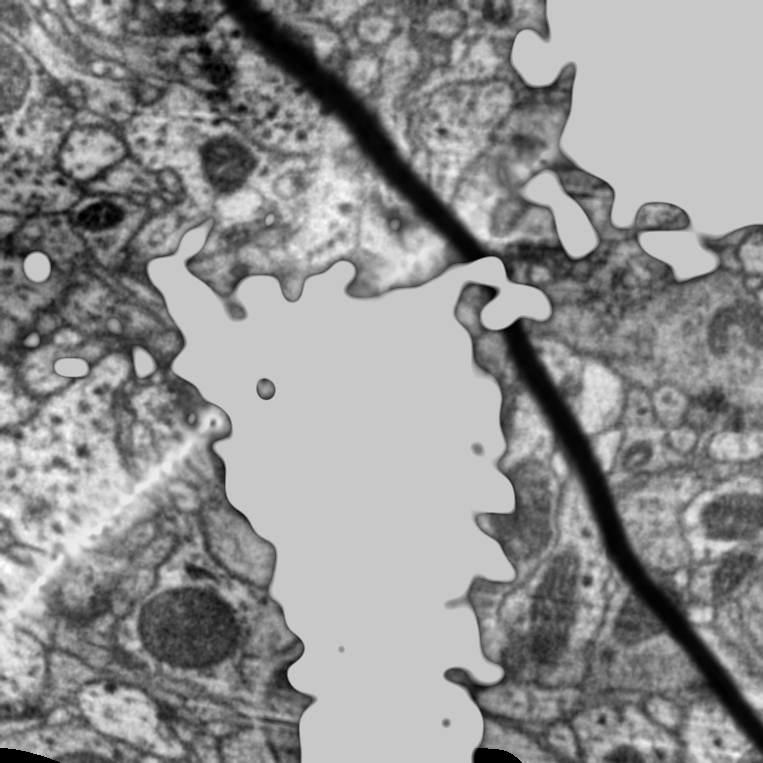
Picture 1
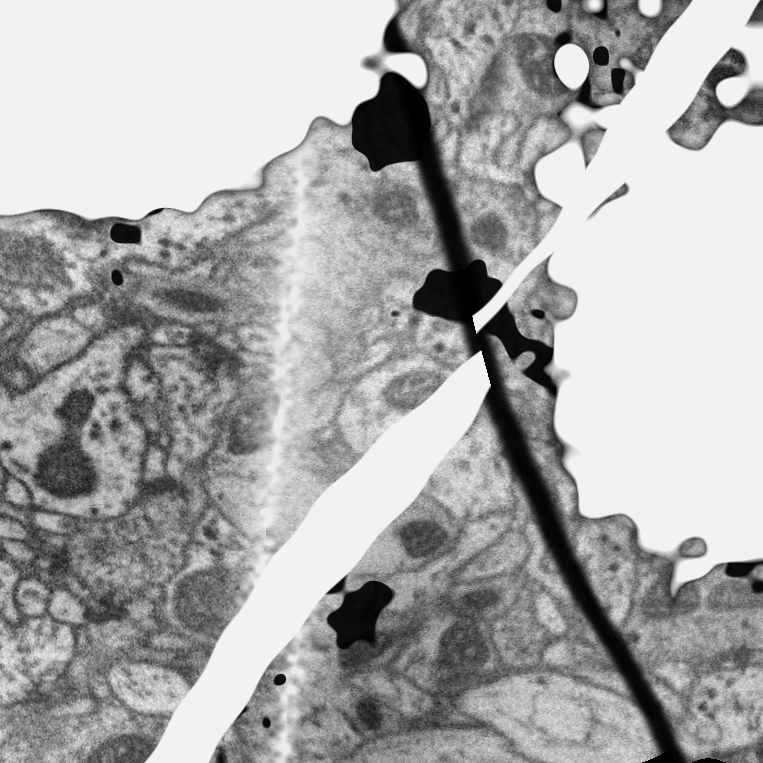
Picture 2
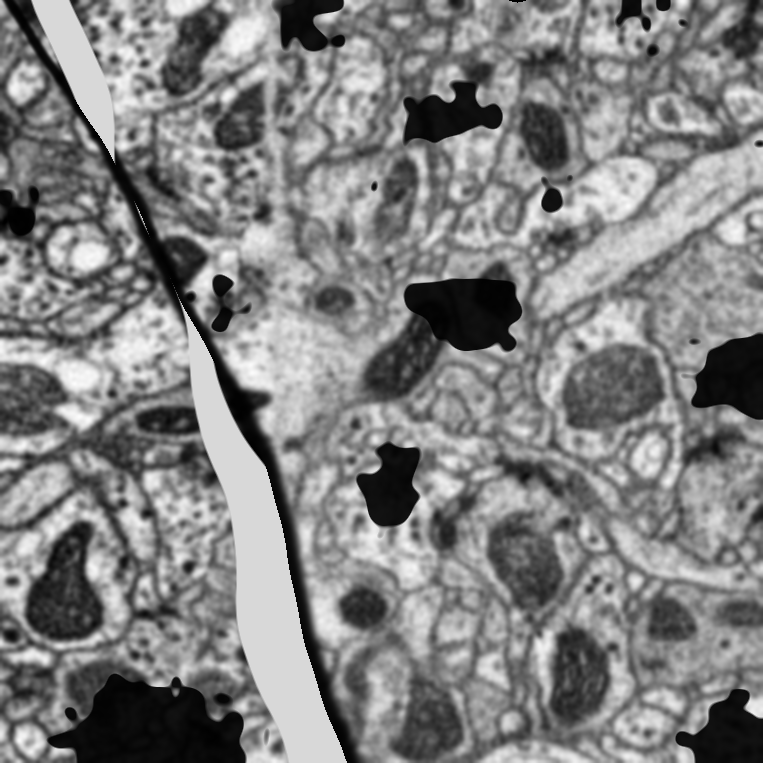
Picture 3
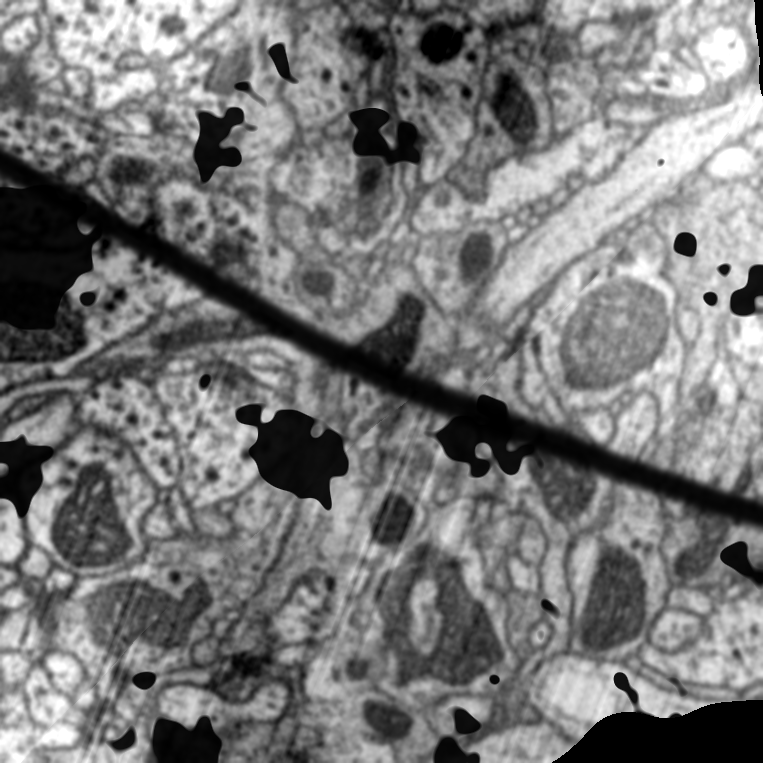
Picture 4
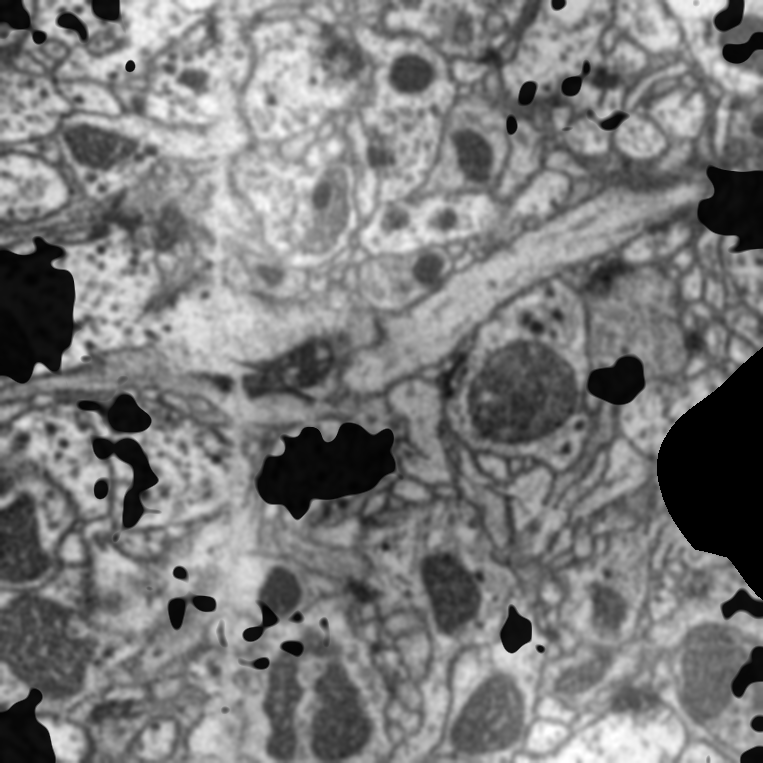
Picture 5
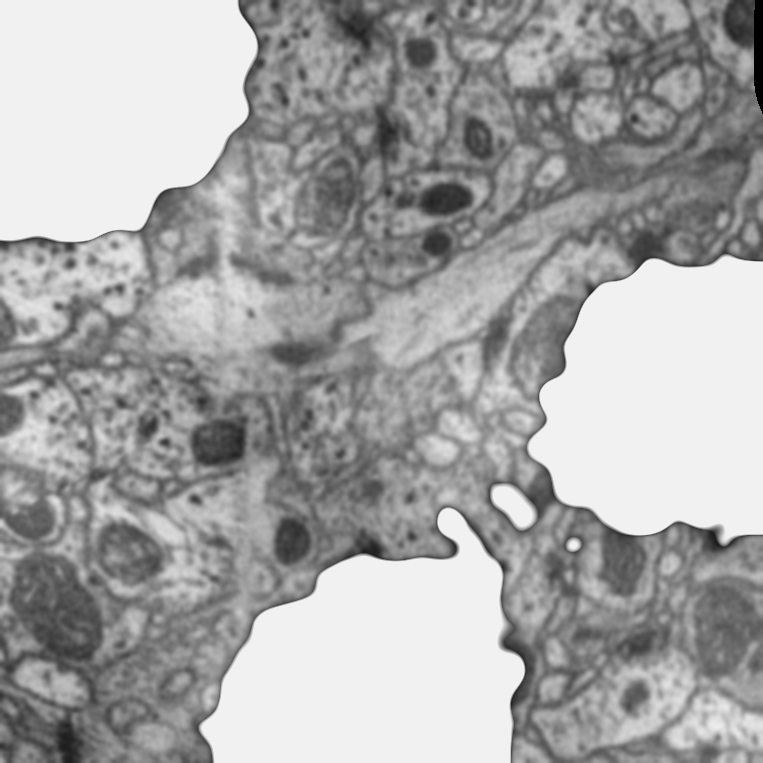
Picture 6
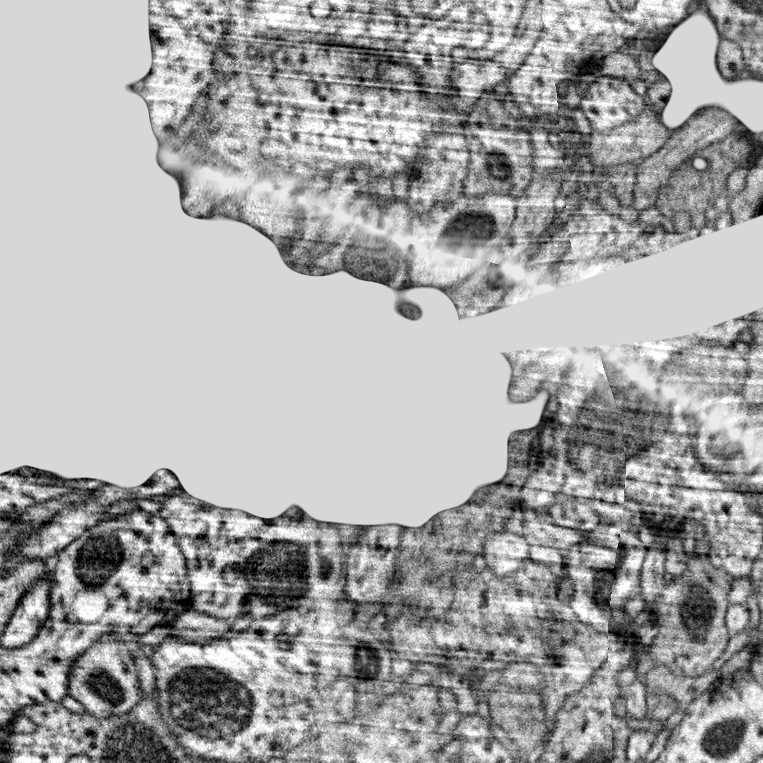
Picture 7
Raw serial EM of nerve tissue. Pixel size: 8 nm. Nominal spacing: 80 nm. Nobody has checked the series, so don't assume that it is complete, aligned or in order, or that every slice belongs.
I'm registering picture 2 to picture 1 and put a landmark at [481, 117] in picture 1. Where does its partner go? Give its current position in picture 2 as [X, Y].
[489, 22]

